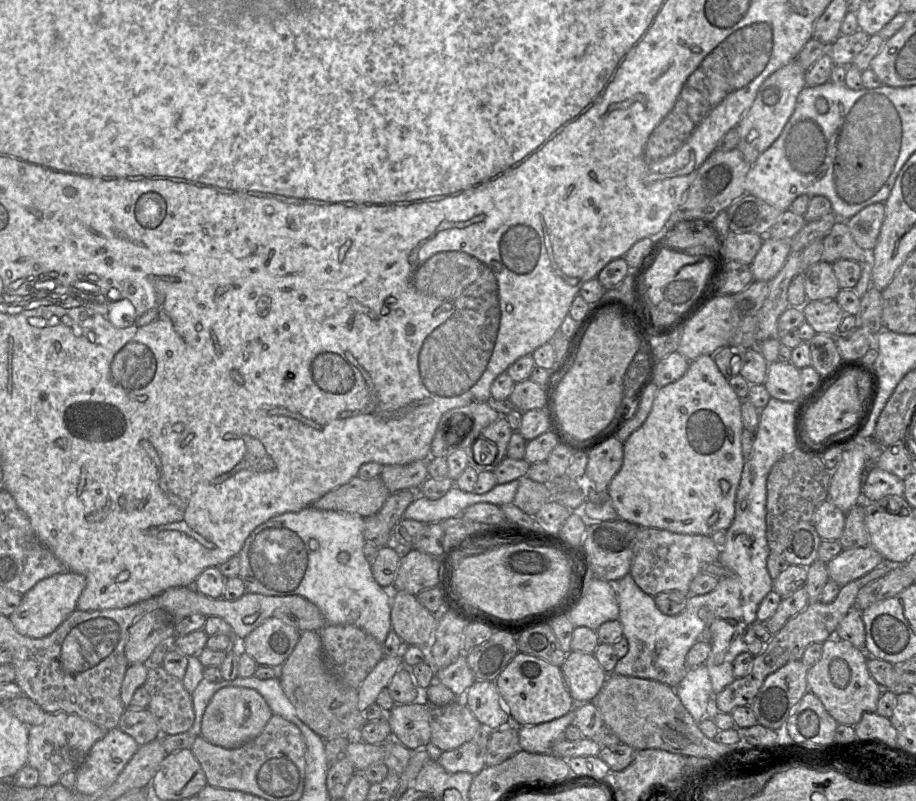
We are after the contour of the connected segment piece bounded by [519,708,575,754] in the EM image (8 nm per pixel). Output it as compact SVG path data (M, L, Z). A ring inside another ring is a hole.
M575 708L550 722L519 728L520 748L529 753L551 753L552 745L565 739L565 730L574 724L574 717Z

